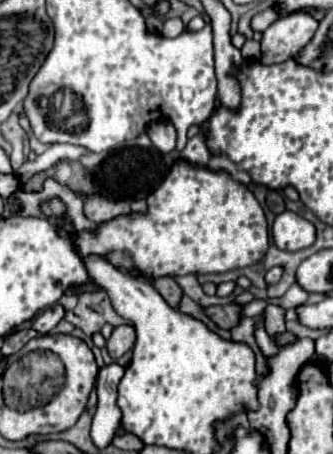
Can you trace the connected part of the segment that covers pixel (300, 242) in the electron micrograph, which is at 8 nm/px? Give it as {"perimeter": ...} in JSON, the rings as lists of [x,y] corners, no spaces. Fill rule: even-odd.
{"perimeter":[[[284,211],[274,219],[272,237],[278,249],[300,251],[316,241],[316,227],[294,211]]]}

